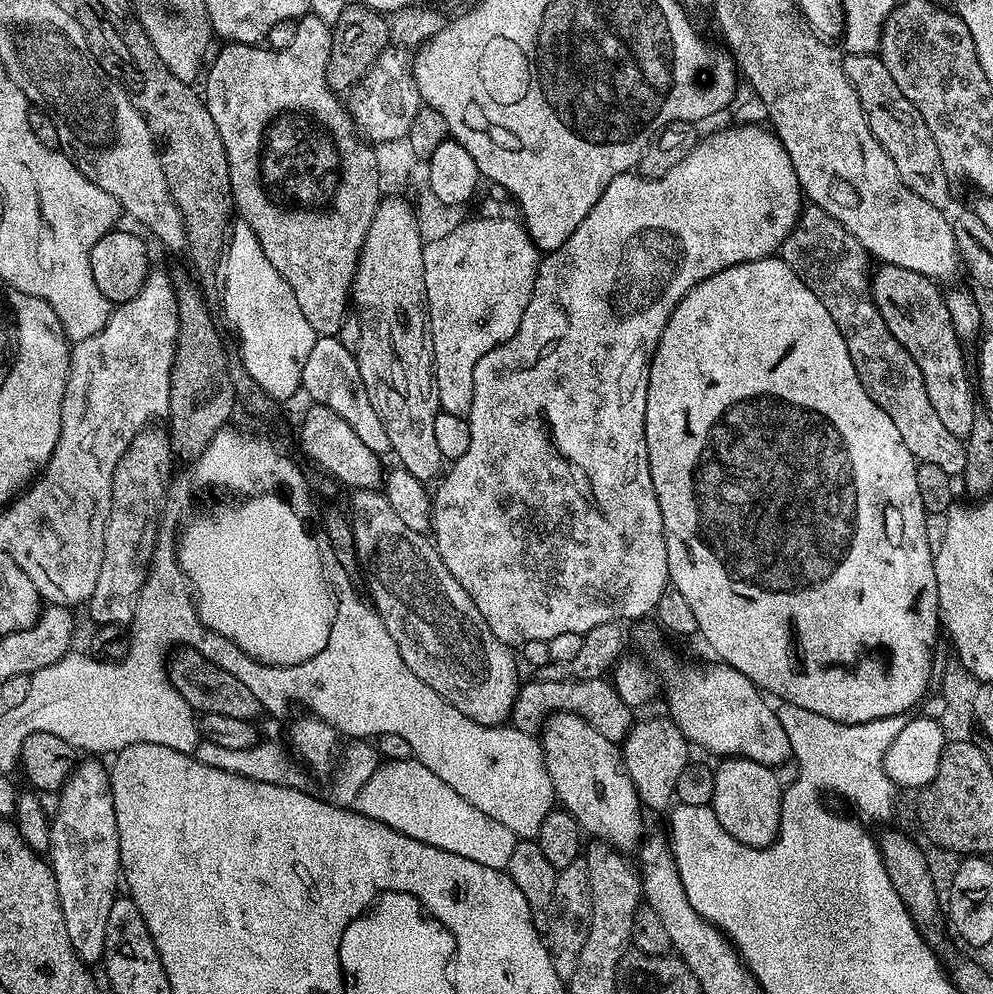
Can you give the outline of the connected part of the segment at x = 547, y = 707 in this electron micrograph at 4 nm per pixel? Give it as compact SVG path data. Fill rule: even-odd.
M600 677L598 679L582 679L576 681L541 680L525 681L515 696L509 721L511 727L522 733L537 735L543 729L544 721L554 712L568 712L578 714L584 721L589 722L598 734L602 734L608 741L618 744L627 736L634 723L633 709L622 702L616 689L611 683Z

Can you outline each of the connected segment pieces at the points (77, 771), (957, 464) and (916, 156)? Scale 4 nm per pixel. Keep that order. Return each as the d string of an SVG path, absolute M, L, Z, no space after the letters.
M84 758L72 769L72 777L64 783L58 793L60 801L56 804L56 813L50 816L49 848L46 853L52 869L52 877L56 883L56 893L60 899L62 918L66 922L66 934L70 938L70 946L77 959L85 966L99 965L104 959L104 943L106 942L106 917L110 915L110 906L118 899L116 884L121 883L120 851L118 838L120 830L114 818L114 802L112 801L112 781L109 771L99 764L99 759Z
M808 206L801 211L798 222L792 227L792 233L780 245L778 256L788 263L794 274L798 274L801 282L816 295L818 302L822 302L822 306L830 310L842 338L846 338L846 346L850 350L850 358L854 362L854 370L858 374L860 385L879 408L890 414L890 422L894 422L898 434L902 434L902 443L906 446L906 450L910 450L910 454L916 457L920 464L938 466L938 470L946 470L948 476L959 477L966 466L964 440L950 434L946 426L938 422L938 414L934 414L934 406L930 406L930 398L926 398L926 386L922 382L922 374L914 358L910 358L908 351L893 338L890 330L886 330L886 322L882 322L869 291L870 257L854 238L854 234L850 234L837 220L830 218L826 210Z
M845 55L842 60L844 73L858 94L858 102L866 114L866 122L882 146L886 154L890 154L890 162L894 162L894 170L898 170L898 178L922 202L930 202L930 206L941 210L947 209L948 184L950 177L942 166L942 158L938 158L938 146L926 130L926 122L922 122L922 114L914 110L914 106L898 90L894 78L890 78L890 70L881 62L879 55L853 56Z

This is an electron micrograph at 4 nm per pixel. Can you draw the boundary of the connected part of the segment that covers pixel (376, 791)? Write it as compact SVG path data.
M415 758L381 763L358 792L354 808L366 818L382 822L418 842L438 846L450 854L470 858L470 862L501 870L507 869L518 839L502 826L502 822L486 818L478 806L470 806L466 798L454 794L434 770L426 770L426 766Z

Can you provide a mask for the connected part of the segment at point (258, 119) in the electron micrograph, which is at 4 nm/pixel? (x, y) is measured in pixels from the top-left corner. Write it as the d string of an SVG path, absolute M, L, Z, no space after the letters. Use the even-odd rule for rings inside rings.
M311 14L300 17L296 24L295 40L281 52L271 51L264 46L225 43L224 49L219 49L215 53L220 60L220 64L213 64L218 72L206 72L203 77L202 99L210 110L210 118L214 118L214 126L218 126L222 146L226 150L228 173L232 183L232 203L235 211L247 222L250 230L254 230L266 258L270 260L270 266L274 266L274 270L278 270L278 274L282 274L282 278L290 286L290 290L294 290L294 298L298 298L298 306L301 308L302 314L306 314L306 322L310 322L317 337L337 337L350 308L350 293L352 280L356 277L356 263L360 261L360 251L364 245L366 230L370 228L376 207L381 202L382 191L373 145L365 142L358 135L352 117L349 116L348 109L342 103L341 97L333 92L332 87L326 82L326 62L330 58L332 49L333 29L326 22L322 22L322 18Z

